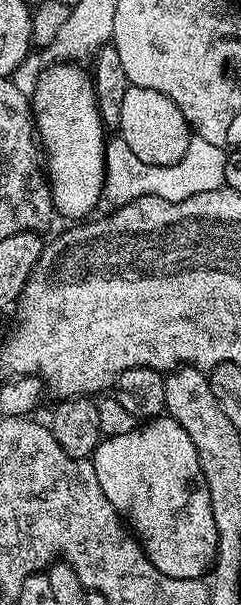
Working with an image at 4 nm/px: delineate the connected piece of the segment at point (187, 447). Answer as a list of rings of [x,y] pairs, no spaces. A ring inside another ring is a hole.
[[[159,416],[135,425],[132,432],[124,432],[124,436],[103,437],[92,455],[92,461],[96,468],[96,480],[100,480],[100,488],[104,488],[104,496],[116,508],[118,513],[128,523],[129,529],[136,535],[142,551],[148,556],[148,560],[164,576],[176,576],[177,578],[202,578],[211,573],[214,557],[216,556],[216,520],[212,518],[212,500],[208,494],[208,484],[204,480],[204,472],[200,468],[200,456],[196,456],[196,444],[192,444],[192,436],[176,424],[176,420],[169,416]]]

